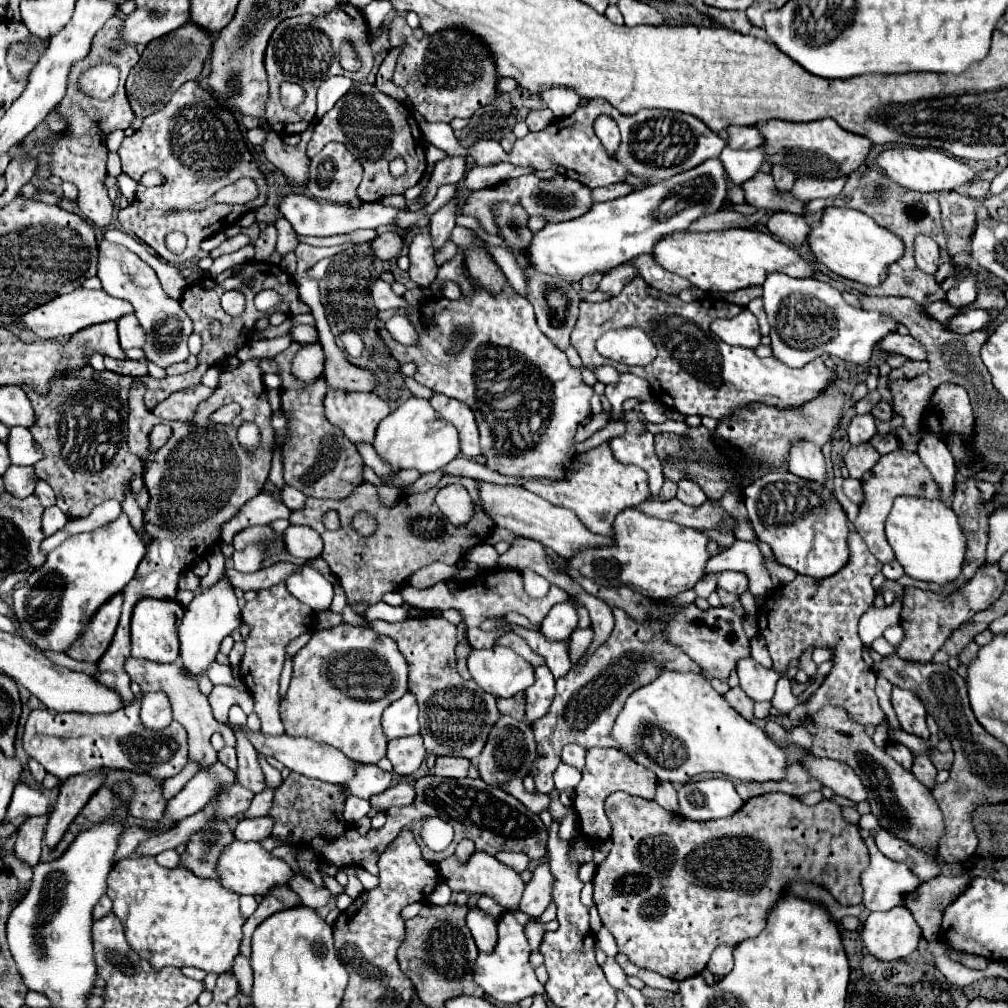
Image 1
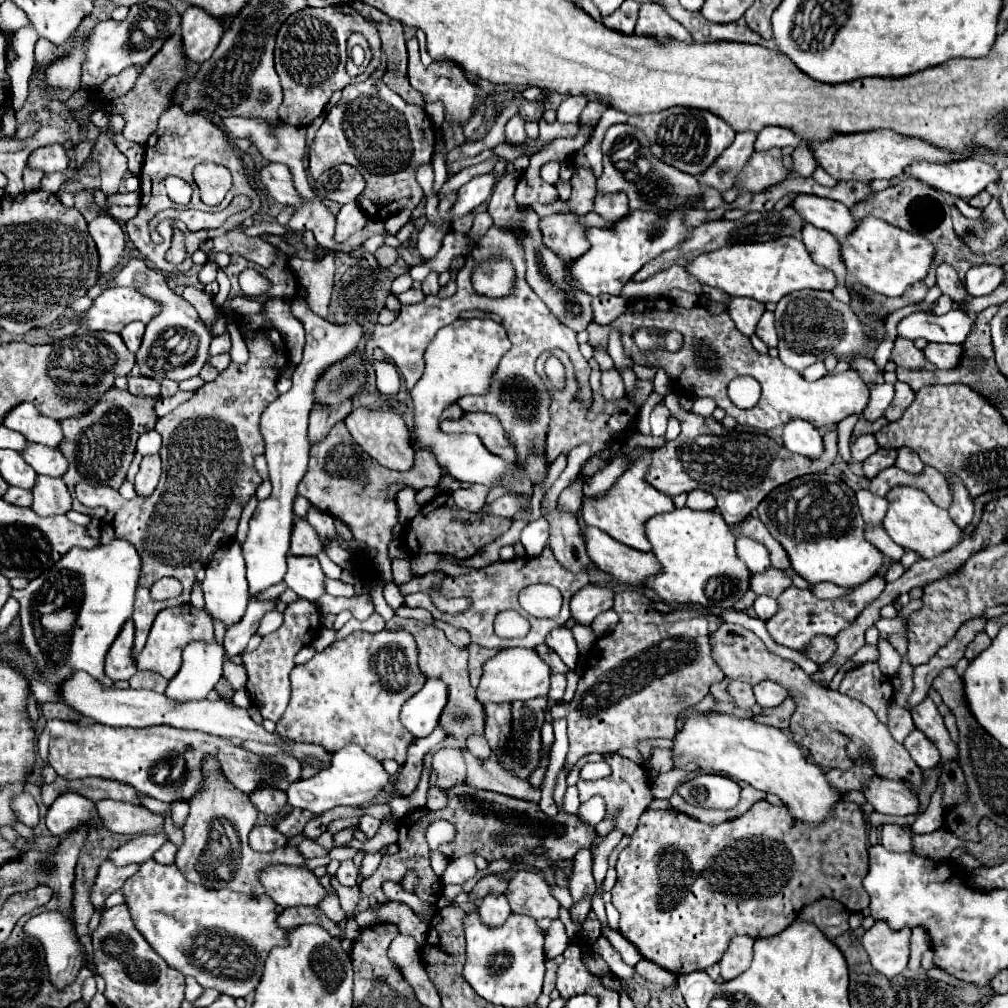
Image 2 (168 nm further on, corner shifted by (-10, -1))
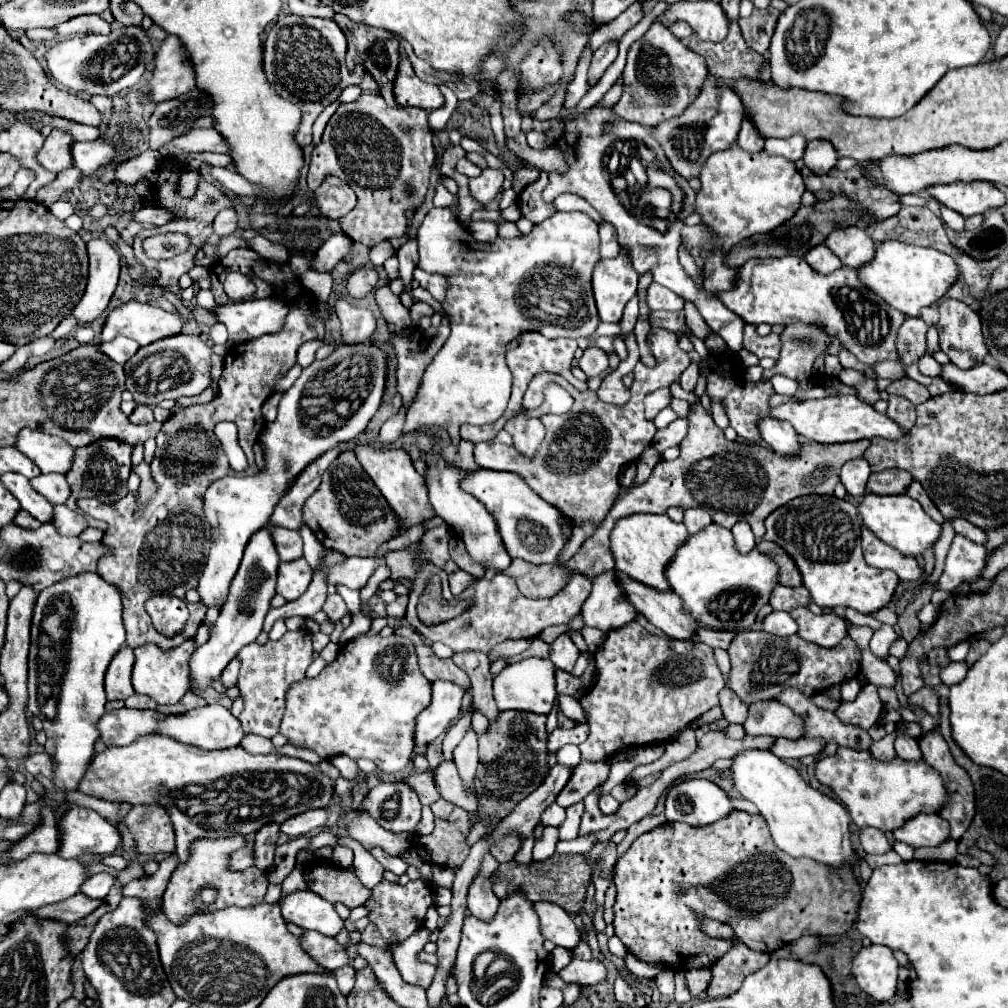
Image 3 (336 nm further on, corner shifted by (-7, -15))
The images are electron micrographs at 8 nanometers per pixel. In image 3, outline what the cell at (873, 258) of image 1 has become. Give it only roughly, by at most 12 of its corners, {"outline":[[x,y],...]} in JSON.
{"outline":[[890,240],[858,270],[866,288],[920,316],[960,276],[940,250]]}

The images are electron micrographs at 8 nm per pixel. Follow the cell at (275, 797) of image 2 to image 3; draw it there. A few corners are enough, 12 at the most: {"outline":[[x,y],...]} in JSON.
{"outline":[[278,824],[256,832],[256,868],[268,870],[280,836]]}

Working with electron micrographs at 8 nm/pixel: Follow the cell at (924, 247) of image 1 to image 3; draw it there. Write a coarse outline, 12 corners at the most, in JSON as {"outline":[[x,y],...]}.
{"outline":[[944,300],[940,348],[962,370],[982,364],[988,348],[980,316]]}

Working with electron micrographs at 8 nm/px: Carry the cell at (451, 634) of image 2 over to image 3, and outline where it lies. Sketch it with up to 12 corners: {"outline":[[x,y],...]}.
{"outline":[[458,652],[452,660],[470,676],[476,710],[496,720],[492,674],[482,652]]}

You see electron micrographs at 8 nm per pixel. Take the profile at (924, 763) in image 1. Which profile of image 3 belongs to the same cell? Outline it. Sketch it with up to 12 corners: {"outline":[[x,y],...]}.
{"outline":[[896,732],[896,754],[904,760],[922,760],[918,740]]}

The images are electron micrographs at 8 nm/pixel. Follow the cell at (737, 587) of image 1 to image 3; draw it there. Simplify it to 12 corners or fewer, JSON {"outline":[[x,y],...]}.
{"outline":[[776,586],[770,598],[774,610],[808,606],[812,598],[804,586]]}

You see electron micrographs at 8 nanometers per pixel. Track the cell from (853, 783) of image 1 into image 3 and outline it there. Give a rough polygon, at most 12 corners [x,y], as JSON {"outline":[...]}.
{"outline":[[920,814],[894,830],[912,848],[940,846],[950,838],[938,814]]}

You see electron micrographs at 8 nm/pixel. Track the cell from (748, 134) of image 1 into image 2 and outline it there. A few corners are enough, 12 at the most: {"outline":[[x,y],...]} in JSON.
{"outline":[[765,126],[755,152],[799,146],[801,138],[779,126]]}

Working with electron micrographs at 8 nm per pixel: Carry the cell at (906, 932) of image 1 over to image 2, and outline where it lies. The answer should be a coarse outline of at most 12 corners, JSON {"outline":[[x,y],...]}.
{"outline":[[875,922],[863,946],[877,972],[907,968],[911,928]]}

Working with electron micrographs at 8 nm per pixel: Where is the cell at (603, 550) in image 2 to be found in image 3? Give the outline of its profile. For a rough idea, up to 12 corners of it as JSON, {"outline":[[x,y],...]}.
{"outline":[[618,574],[628,600],[656,628],[692,640],[696,620],[676,592]]}

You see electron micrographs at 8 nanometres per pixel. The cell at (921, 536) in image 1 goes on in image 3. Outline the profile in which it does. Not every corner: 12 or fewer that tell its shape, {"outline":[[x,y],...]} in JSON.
{"outline":[[868,492],[858,508],[876,538],[920,556],[942,526],[906,494]]}

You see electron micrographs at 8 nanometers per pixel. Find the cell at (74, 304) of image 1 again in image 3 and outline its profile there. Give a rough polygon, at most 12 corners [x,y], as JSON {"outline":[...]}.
{"outline":[[142,302],[108,314],[102,342],[148,346],[182,334],[178,314]]}

